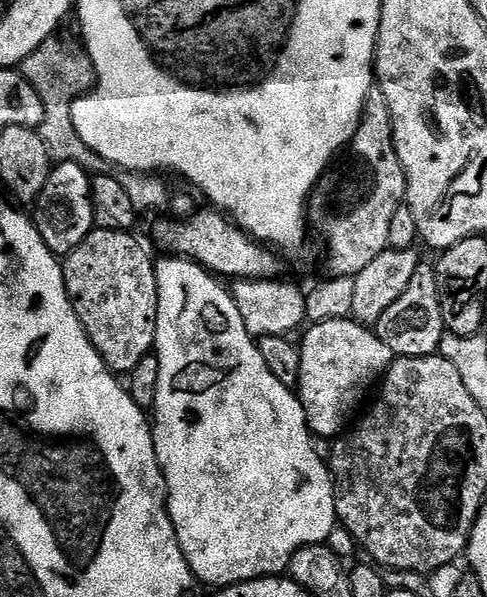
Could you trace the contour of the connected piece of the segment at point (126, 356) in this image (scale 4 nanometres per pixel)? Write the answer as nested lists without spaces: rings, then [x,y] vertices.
[[[99,227],[89,232],[84,242],[80,242],[80,246],[76,246],[76,250],[69,252],[61,261],[64,282],[76,314],[92,346],[96,346],[102,361],[115,374],[130,374],[145,356],[151,355],[158,317],[155,263],[155,257],[146,253],[145,246],[134,234]]]

